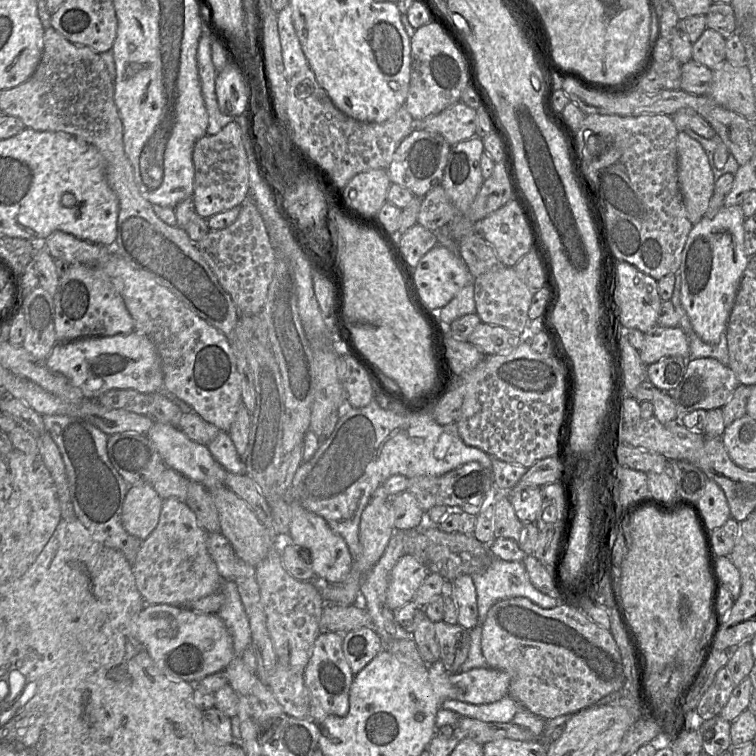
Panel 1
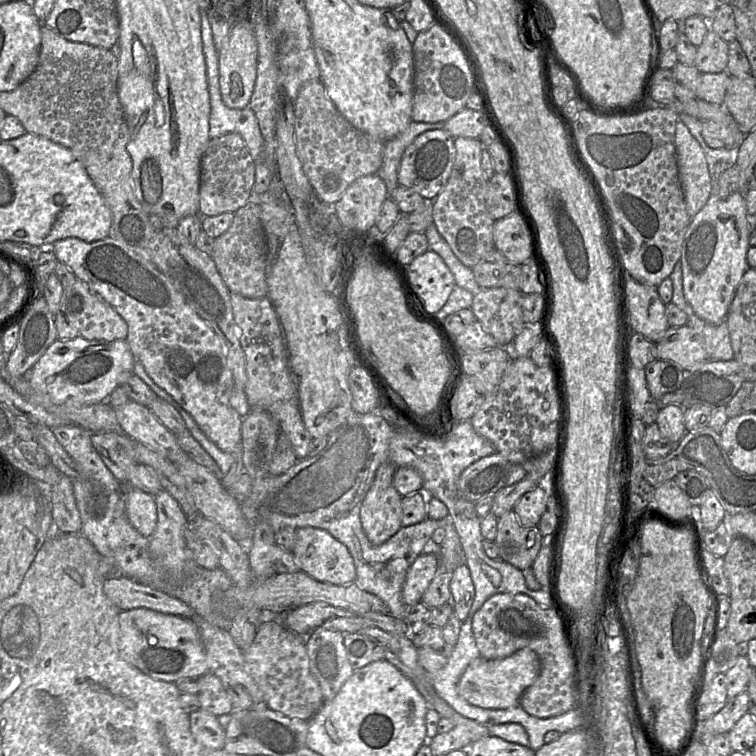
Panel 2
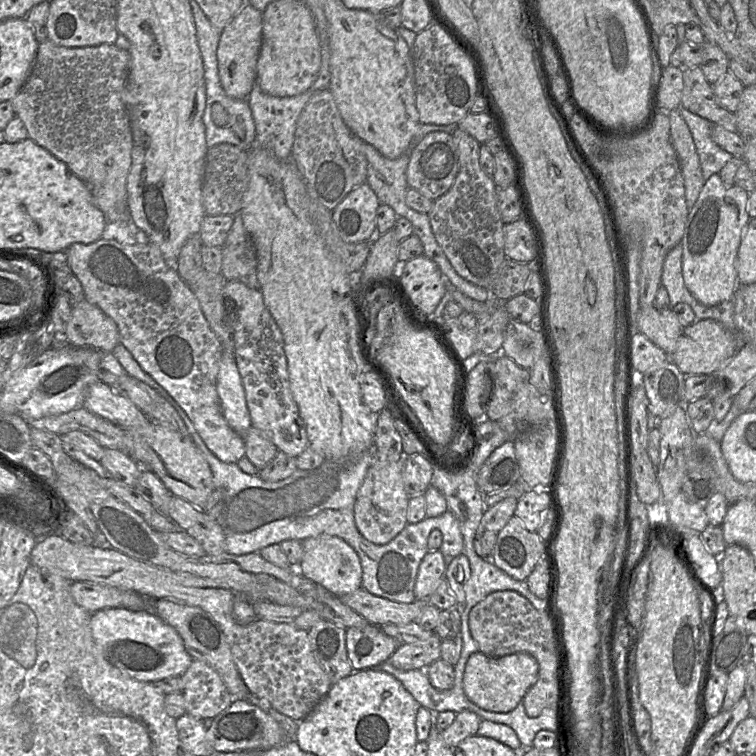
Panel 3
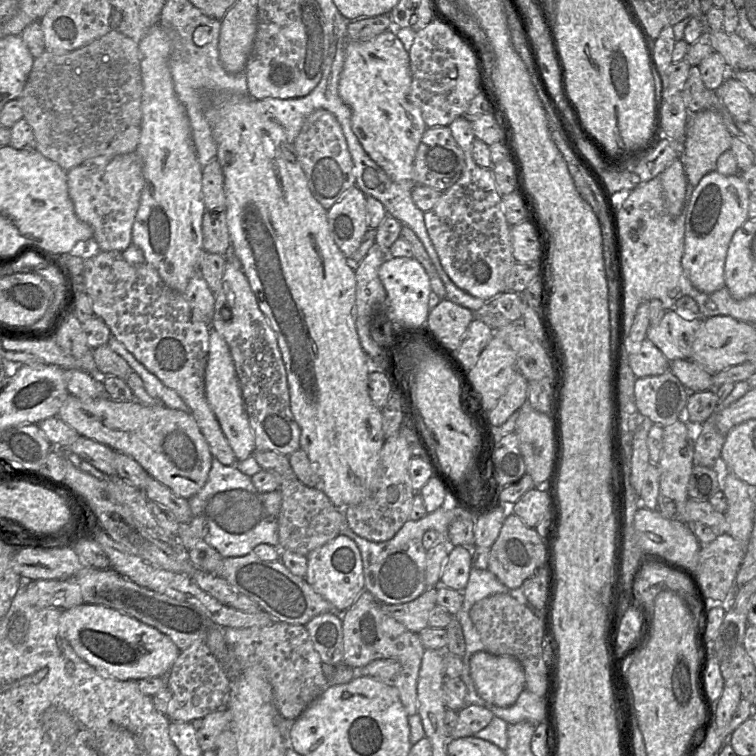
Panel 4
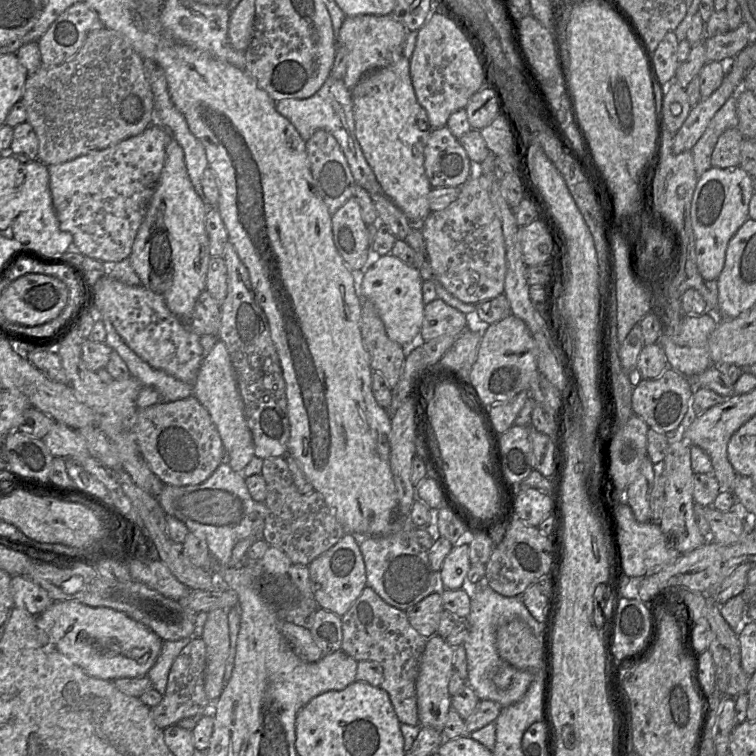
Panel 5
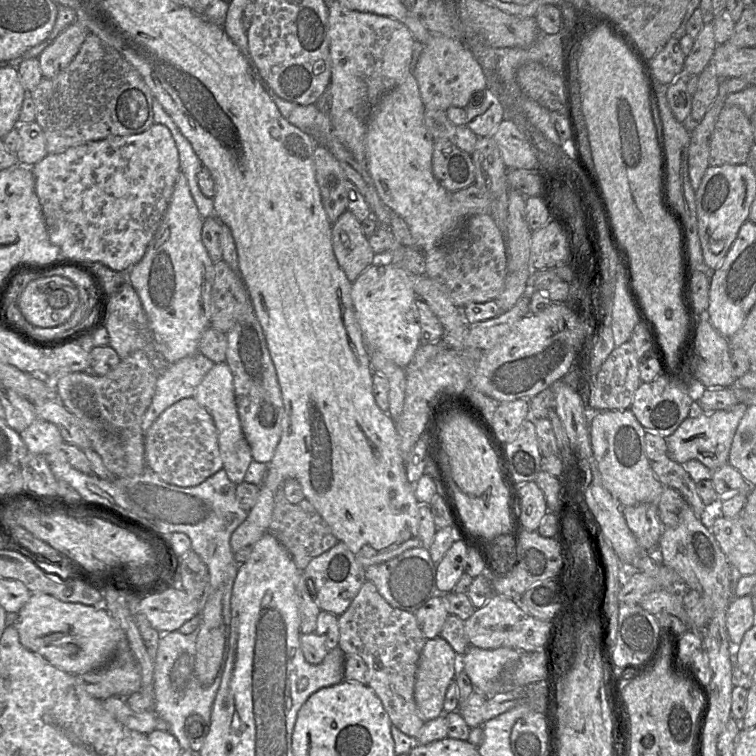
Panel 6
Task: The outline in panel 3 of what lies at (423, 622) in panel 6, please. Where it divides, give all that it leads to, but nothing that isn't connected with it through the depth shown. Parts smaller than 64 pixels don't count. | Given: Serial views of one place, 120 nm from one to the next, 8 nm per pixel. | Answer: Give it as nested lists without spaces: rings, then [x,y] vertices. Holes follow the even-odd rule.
[[[363,588],[338,598],[368,623],[376,626],[415,622],[423,608],[429,604],[427,599],[415,600],[412,603],[394,602],[375,596]]]

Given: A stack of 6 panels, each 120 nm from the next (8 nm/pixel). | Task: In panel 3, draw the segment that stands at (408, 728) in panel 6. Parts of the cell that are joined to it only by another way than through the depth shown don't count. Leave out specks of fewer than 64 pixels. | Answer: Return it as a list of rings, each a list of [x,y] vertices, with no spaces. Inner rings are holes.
[[[367,624],[362,628],[347,628],[345,645],[353,671],[360,671],[386,662],[400,643],[386,635],[379,626]]]

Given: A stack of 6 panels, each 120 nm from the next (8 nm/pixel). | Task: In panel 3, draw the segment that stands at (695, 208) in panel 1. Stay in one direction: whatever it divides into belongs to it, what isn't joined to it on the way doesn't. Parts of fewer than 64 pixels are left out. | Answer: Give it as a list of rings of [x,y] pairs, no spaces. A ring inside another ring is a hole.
[[[677,109],[668,113],[670,119],[670,138],[682,171],[686,204],[689,210],[694,206],[705,180],[702,175],[699,156],[692,134]]]

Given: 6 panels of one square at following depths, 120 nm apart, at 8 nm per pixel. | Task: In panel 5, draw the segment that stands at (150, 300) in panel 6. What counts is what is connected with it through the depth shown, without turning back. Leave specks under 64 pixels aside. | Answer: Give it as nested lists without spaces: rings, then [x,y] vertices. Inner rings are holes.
[[[171,137],[158,185],[129,258],[141,285],[159,296],[168,309],[187,325],[198,297],[206,290],[207,272],[212,258],[205,228],[207,212],[207,205],[189,178],[183,150]]]

